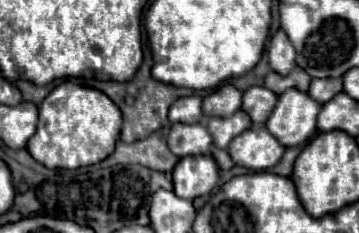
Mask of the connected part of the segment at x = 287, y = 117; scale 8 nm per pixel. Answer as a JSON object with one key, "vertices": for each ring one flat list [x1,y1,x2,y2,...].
{"vertices":[[289,89,279,95,279,101,267,119,265,127,281,145,297,147,307,143,315,135,315,121,321,105,313,101,307,93]]}

